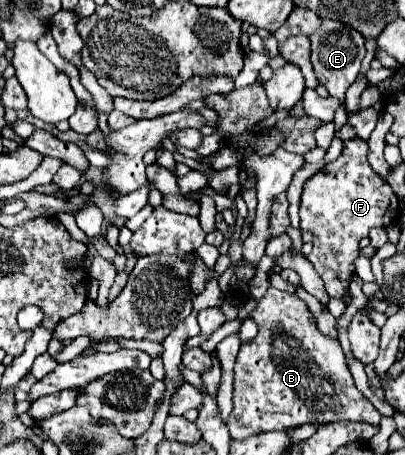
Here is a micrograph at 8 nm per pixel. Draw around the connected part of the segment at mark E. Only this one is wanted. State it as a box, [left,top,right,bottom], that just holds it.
[309,19,367,107]

